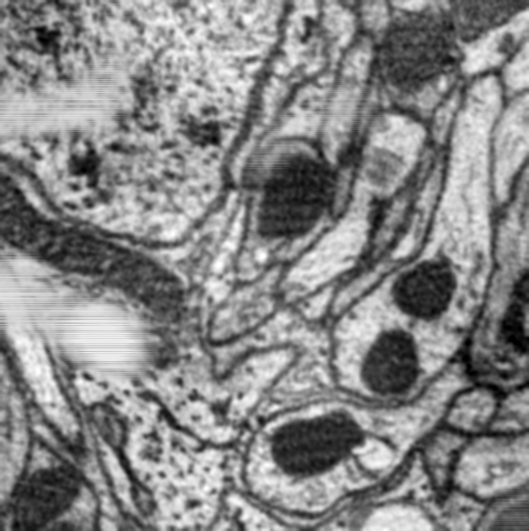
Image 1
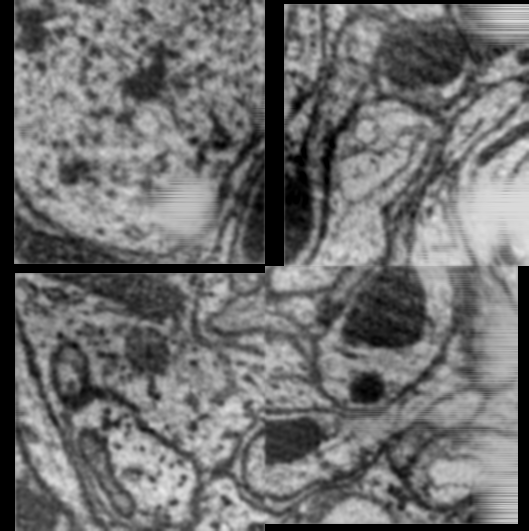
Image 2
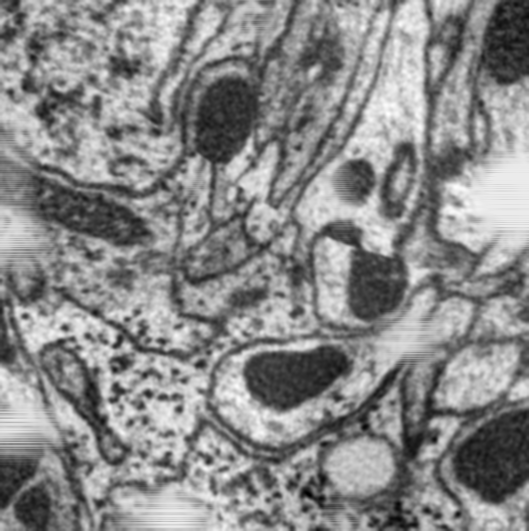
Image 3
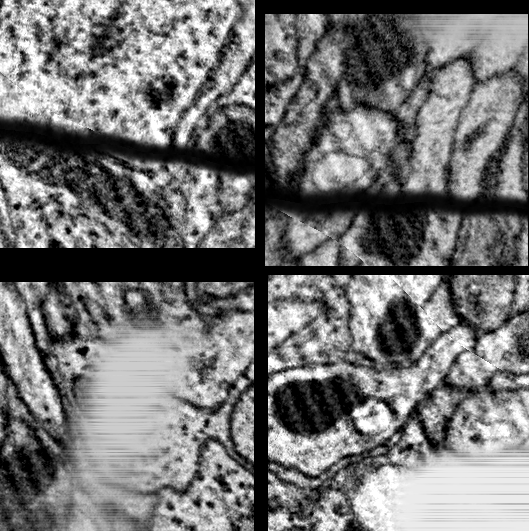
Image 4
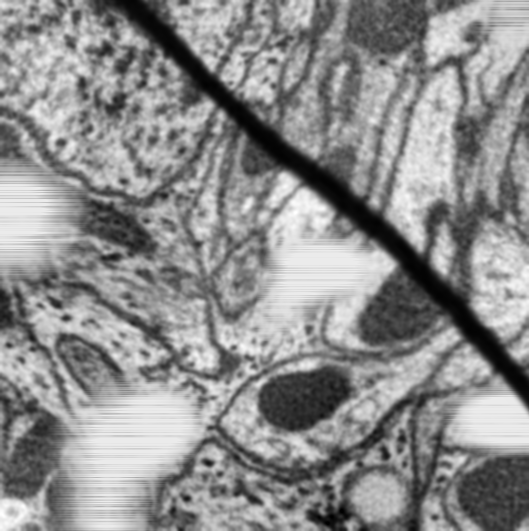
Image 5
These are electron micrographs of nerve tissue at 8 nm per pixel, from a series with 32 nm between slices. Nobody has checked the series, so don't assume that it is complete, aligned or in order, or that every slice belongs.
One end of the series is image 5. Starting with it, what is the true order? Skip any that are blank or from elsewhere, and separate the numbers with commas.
5, 3, 1, 4, 2

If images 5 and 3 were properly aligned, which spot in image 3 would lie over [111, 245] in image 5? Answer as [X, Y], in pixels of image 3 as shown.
[98, 239]

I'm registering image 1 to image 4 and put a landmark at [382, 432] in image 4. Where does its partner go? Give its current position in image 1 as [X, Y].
[385, 468]

